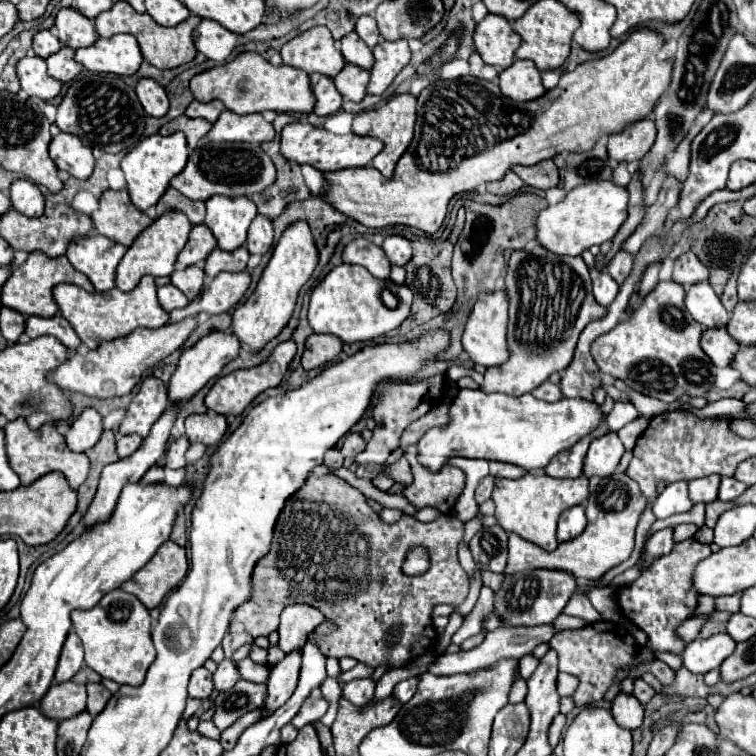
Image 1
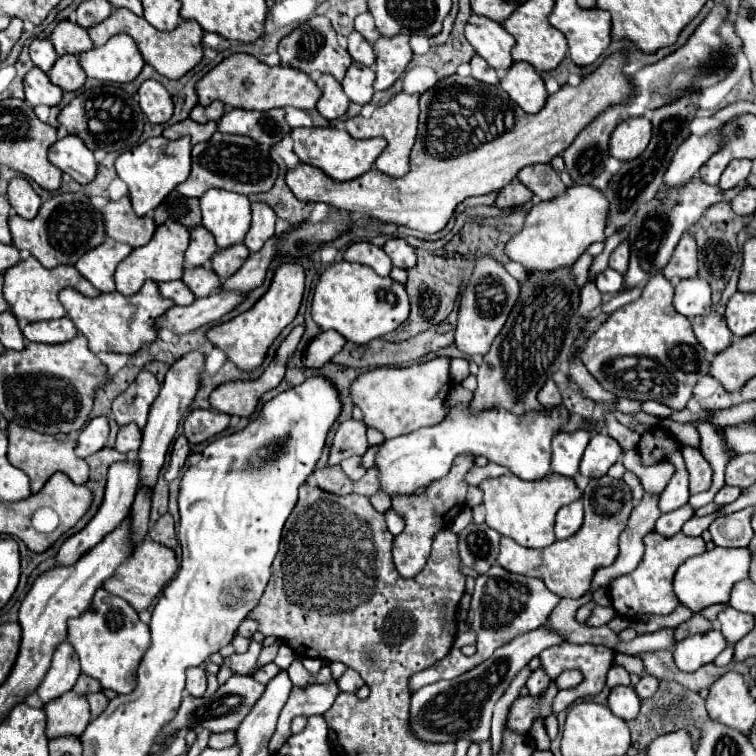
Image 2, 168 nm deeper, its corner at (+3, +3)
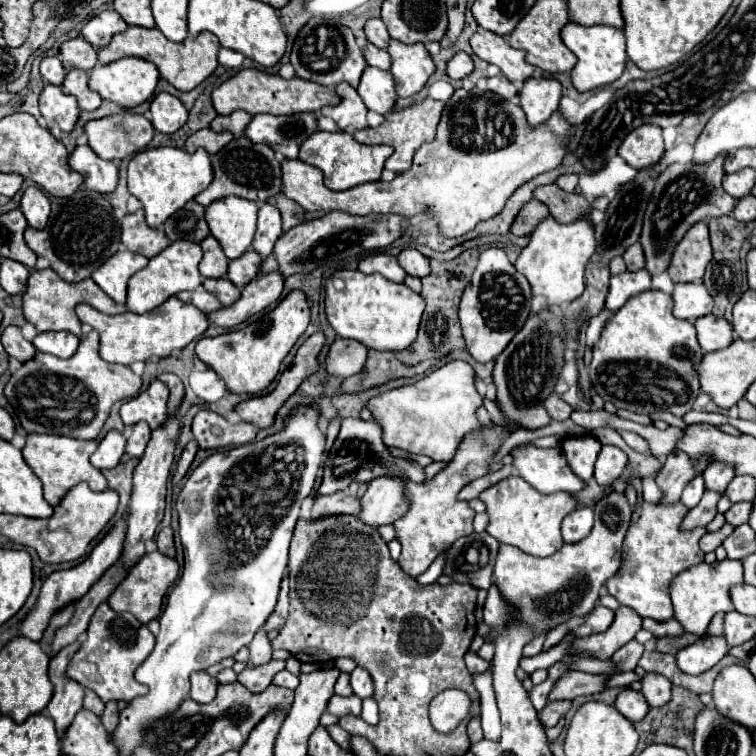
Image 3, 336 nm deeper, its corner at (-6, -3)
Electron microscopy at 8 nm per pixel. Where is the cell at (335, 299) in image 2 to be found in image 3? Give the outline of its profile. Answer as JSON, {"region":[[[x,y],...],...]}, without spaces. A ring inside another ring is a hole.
{"region":[[[338,270],[338,272],[334,272],[330,276],[330,280],[326,282],[324,302],[326,302],[326,318],[328,318],[330,326],[334,328],[334,332],[340,338],[358,340],[366,348],[372,348],[372,350],[392,350],[394,352],[394,350],[408,348],[416,340],[420,316],[424,312],[424,300],[420,298],[420,294],[412,292],[408,286],[394,284],[380,274],[370,274],[368,276],[368,274],[362,274],[360,270]],[[334,278],[340,278],[344,282],[344,290],[334,288]]]}

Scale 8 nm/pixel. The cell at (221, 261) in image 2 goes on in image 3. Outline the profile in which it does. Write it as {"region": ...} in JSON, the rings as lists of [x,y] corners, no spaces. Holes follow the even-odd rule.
{"region":[[[248,250],[244,256],[236,258],[236,260],[230,260],[228,264],[228,280],[232,280],[238,288],[244,288],[256,274],[258,274],[258,268],[260,268],[260,254],[256,254],[254,250]]]}

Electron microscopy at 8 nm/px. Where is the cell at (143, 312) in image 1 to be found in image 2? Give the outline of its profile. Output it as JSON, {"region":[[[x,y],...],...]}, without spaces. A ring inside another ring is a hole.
{"region":[[[147,280],[143,288],[133,296],[111,292],[111,294],[99,294],[97,298],[87,298],[73,288],[65,288],[61,290],[59,298],[67,310],[67,316],[77,326],[77,330],[89,340],[89,348],[93,354],[99,354],[99,352],[135,354],[139,352],[145,344],[151,344],[157,340],[155,320],[163,316],[171,306],[175,306],[173,300],[167,300],[161,296],[159,286],[151,280]]]}

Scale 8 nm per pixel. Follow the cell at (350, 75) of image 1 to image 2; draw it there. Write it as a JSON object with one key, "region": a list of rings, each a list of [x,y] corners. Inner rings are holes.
{"region":[[[353,62],[345,74],[343,90],[351,98],[351,102],[367,104],[367,102],[371,102],[371,98],[375,94],[373,80],[375,80],[375,72],[371,68]]]}

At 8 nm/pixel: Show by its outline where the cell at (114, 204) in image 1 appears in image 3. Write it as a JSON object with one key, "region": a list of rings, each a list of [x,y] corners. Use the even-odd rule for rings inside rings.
{"region":[[[136,210],[132,214],[126,214],[122,220],[122,244],[132,252],[152,258],[160,250],[164,250],[170,240],[162,230],[154,230],[146,224],[144,210]]]}

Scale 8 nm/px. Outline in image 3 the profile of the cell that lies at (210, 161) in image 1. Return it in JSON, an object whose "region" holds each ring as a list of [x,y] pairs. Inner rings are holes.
{"region":[[[244,136],[234,138],[220,152],[212,154],[210,160],[212,160],[212,170],[214,170],[214,180],[210,182],[210,186],[204,192],[196,194],[196,198],[194,198],[202,206],[208,206],[214,200],[226,198],[226,196],[240,196],[240,198],[262,204],[282,190],[280,162],[276,160],[274,150],[266,144],[248,142],[248,138],[244,138]]]}

